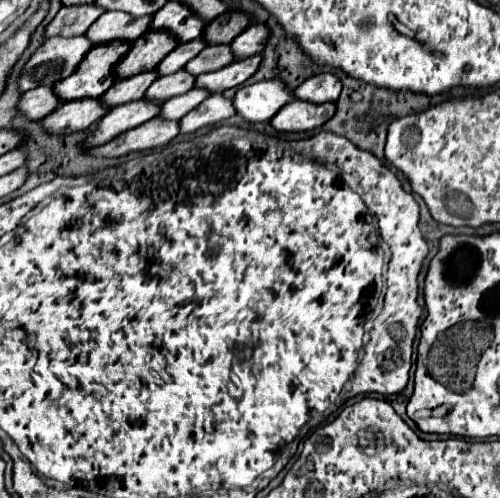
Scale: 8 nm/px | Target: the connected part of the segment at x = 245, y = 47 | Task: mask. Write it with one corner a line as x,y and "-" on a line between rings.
255,23
249,25
237,39
233,39
231,49
235,59
243,59
247,55
255,55
261,53
265,49
265,43
269,39
269,27
265,23

